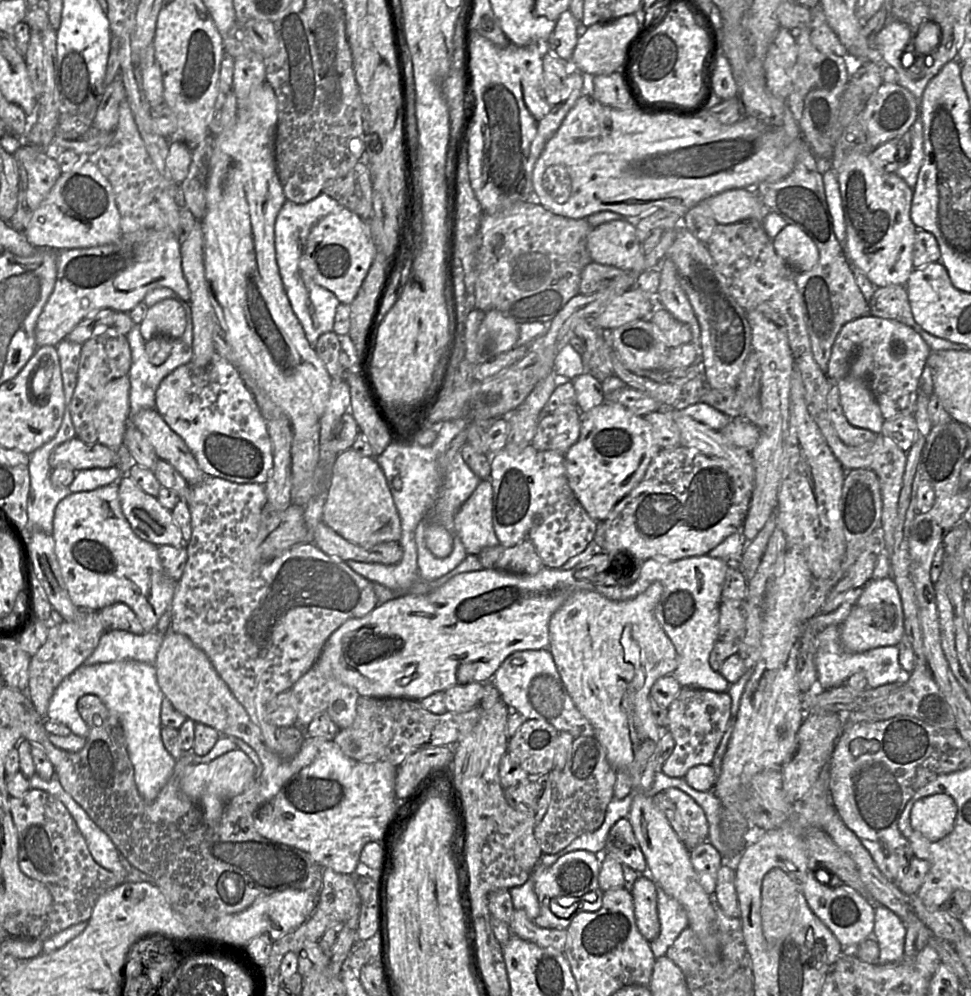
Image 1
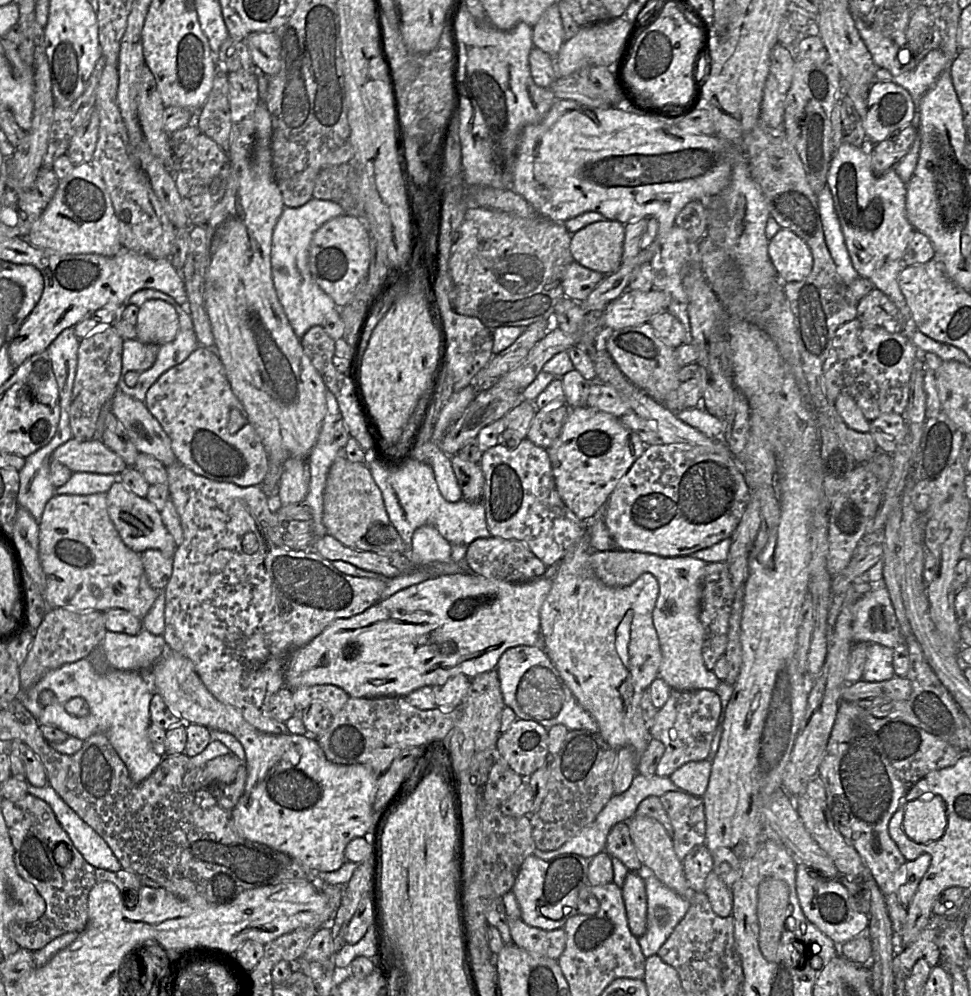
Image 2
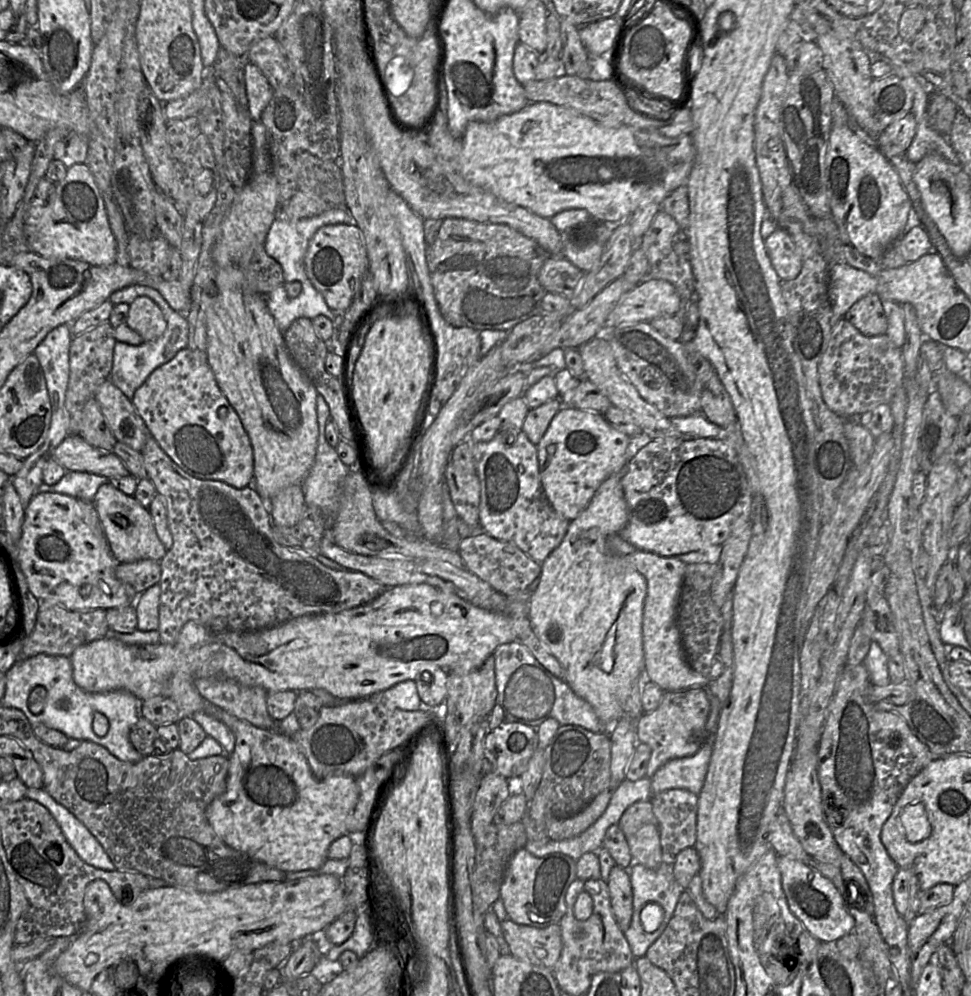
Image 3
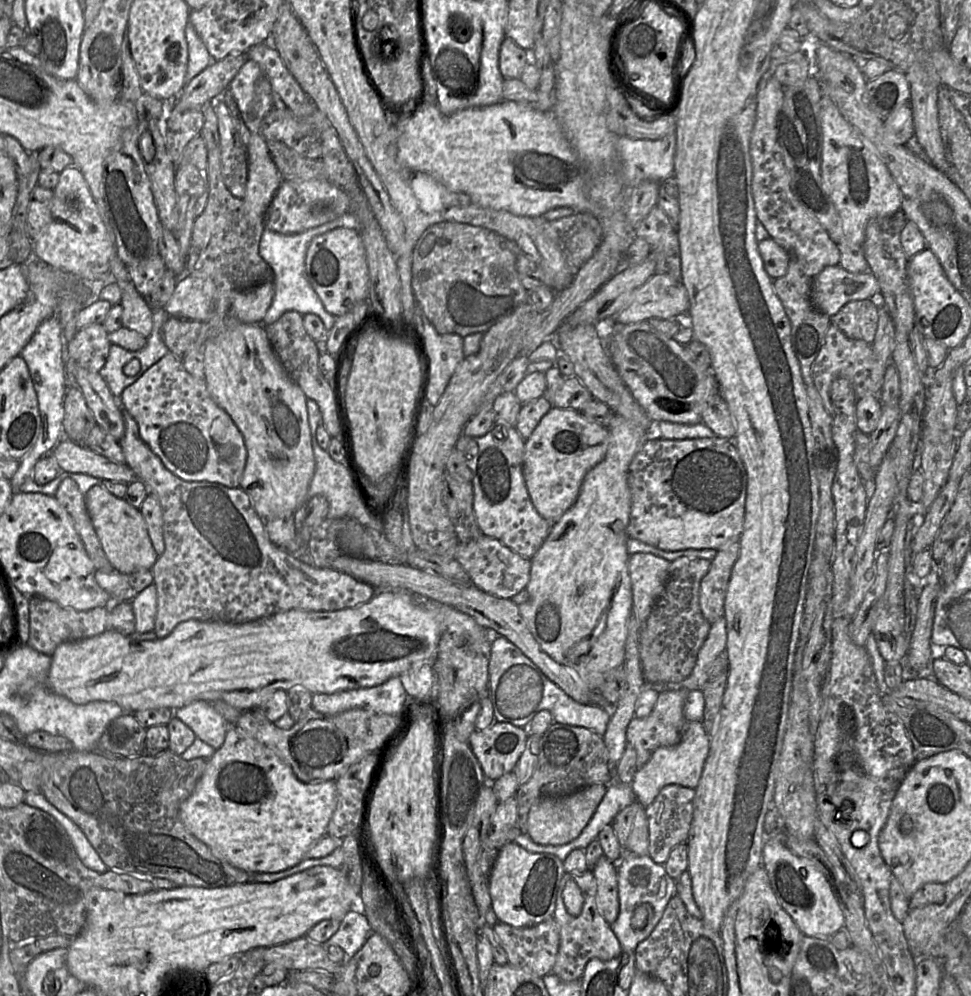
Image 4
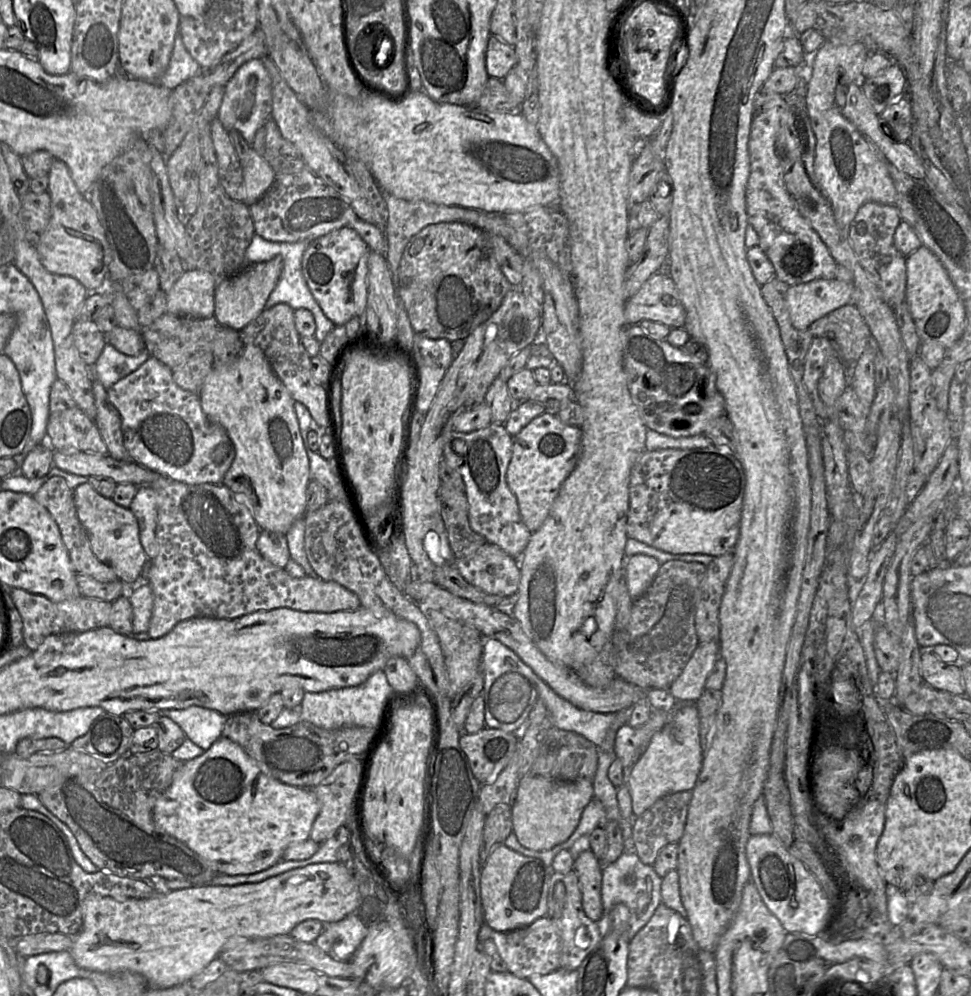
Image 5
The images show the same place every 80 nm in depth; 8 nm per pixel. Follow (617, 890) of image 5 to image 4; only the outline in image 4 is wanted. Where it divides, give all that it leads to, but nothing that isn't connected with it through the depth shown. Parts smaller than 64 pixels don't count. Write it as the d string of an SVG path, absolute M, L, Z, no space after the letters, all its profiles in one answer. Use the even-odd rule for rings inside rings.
M624 850L623 858L617 863L619 914L611 929L619 940L623 951L633 952L645 940L660 921L669 901L677 895L676 880L671 878L662 864L655 863L648 855L638 856ZM649 904L653 909L652 919L642 928L632 925L635 910Z

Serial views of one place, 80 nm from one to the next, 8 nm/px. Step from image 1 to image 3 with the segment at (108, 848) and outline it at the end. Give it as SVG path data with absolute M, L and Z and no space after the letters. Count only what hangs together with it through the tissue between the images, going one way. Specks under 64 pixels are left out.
M28 788L25 797L39 802L49 810L69 844L85 863L101 870L116 870L96 837L72 812L58 803L46 790Z

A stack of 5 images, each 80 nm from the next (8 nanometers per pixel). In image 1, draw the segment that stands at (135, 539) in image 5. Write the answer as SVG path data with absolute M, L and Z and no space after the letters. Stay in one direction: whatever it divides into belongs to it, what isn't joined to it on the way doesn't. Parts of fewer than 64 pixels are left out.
M129 476L118 481L122 511L134 533L156 546L183 546L183 535L171 511L145 493Z

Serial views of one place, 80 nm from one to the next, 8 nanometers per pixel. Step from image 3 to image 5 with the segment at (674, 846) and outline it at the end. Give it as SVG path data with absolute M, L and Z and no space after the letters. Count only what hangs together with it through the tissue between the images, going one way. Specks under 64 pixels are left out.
M681 791L668 794L658 799L641 816L635 818L632 827L634 853L647 865L653 865L659 852L668 844L678 843L682 838L689 804L691 791Z

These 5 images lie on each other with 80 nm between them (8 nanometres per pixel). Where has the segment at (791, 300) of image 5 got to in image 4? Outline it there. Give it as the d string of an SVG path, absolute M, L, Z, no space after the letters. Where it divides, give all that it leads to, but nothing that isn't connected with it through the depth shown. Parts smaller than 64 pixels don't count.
M840 265L825 267L812 283L811 299L822 313L833 316L845 304L880 294L872 272L852 273Z

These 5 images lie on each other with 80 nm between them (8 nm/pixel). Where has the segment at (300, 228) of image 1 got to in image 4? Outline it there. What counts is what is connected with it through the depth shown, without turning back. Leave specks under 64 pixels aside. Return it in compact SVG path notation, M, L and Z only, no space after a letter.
M346 212L333 221L297 234L285 235L265 229L259 244L259 254L273 270L274 296L262 324L272 324L285 312L296 311L301 315L317 315L327 331L333 327L337 318L326 311L317 293L309 283L305 273L305 257L310 242L316 236L337 227L354 229L360 233L360 222L351 212Z

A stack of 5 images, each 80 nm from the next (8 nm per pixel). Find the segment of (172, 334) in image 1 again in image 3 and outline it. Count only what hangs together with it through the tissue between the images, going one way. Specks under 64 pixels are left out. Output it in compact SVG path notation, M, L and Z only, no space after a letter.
M138 297L129 304L126 325L148 342L160 337L167 328L162 310L151 299Z

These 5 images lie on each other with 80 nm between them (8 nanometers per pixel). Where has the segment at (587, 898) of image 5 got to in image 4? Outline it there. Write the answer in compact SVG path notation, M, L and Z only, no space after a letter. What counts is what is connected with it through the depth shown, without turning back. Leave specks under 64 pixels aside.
M605 857L591 868L597 884L595 903L598 912L610 924L619 914L617 864Z

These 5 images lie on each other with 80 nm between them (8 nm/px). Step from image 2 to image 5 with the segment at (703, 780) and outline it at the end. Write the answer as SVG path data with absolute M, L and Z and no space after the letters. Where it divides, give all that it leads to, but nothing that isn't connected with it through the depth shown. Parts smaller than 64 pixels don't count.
M681 704L672 711L670 721L653 735L644 753L631 768L628 790L634 816L641 816L663 796L692 791L703 759L697 708L692 704Z

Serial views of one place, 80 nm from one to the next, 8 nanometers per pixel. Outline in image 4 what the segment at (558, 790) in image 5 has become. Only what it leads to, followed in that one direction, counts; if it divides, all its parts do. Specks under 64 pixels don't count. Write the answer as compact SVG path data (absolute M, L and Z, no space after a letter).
M595 784L565 797L542 798L528 813L525 833L541 845L564 845L573 841L588 825L606 792L607 785Z

